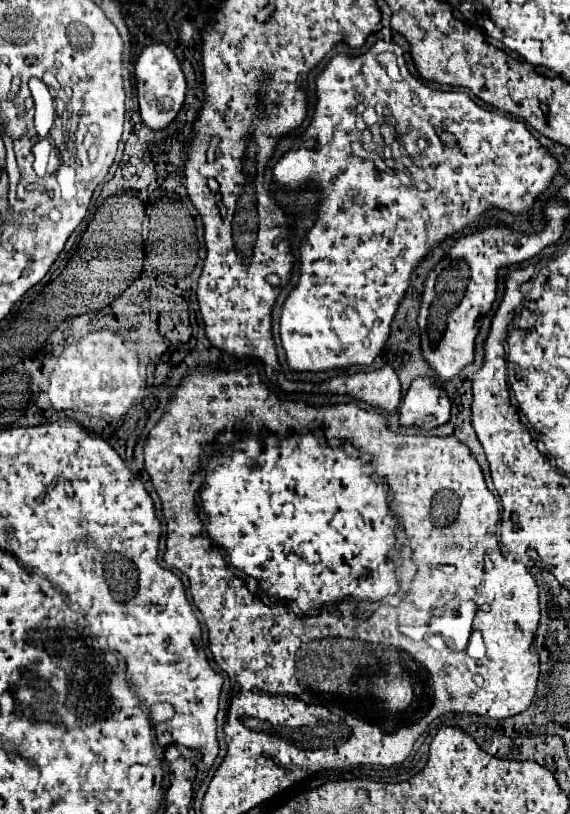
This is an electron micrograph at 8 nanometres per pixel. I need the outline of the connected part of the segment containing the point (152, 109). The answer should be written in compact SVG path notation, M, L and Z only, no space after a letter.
M163 43L147 45L135 63L135 81L137 81L137 99L143 123L153 131L165 129L177 117L185 101L185 77L175 53Z

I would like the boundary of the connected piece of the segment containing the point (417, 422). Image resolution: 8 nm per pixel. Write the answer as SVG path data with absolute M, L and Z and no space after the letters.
M415 379L401 401L399 425L425 431L437 429L449 421L449 409L451 401L435 379Z

